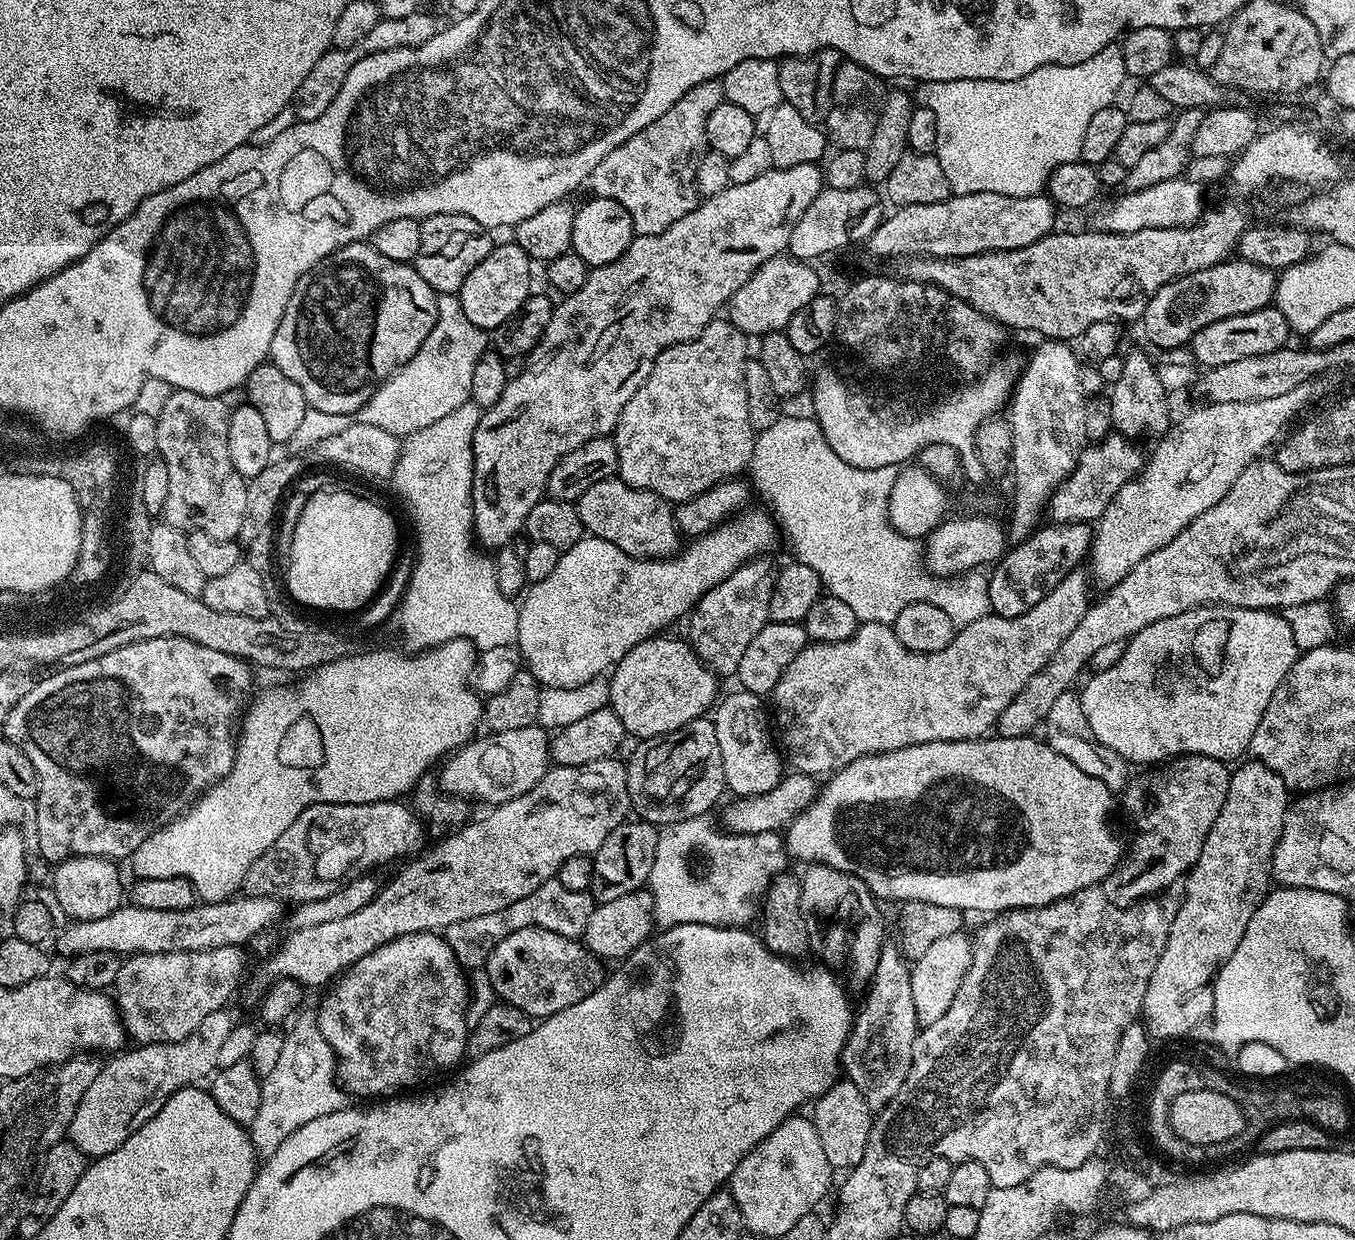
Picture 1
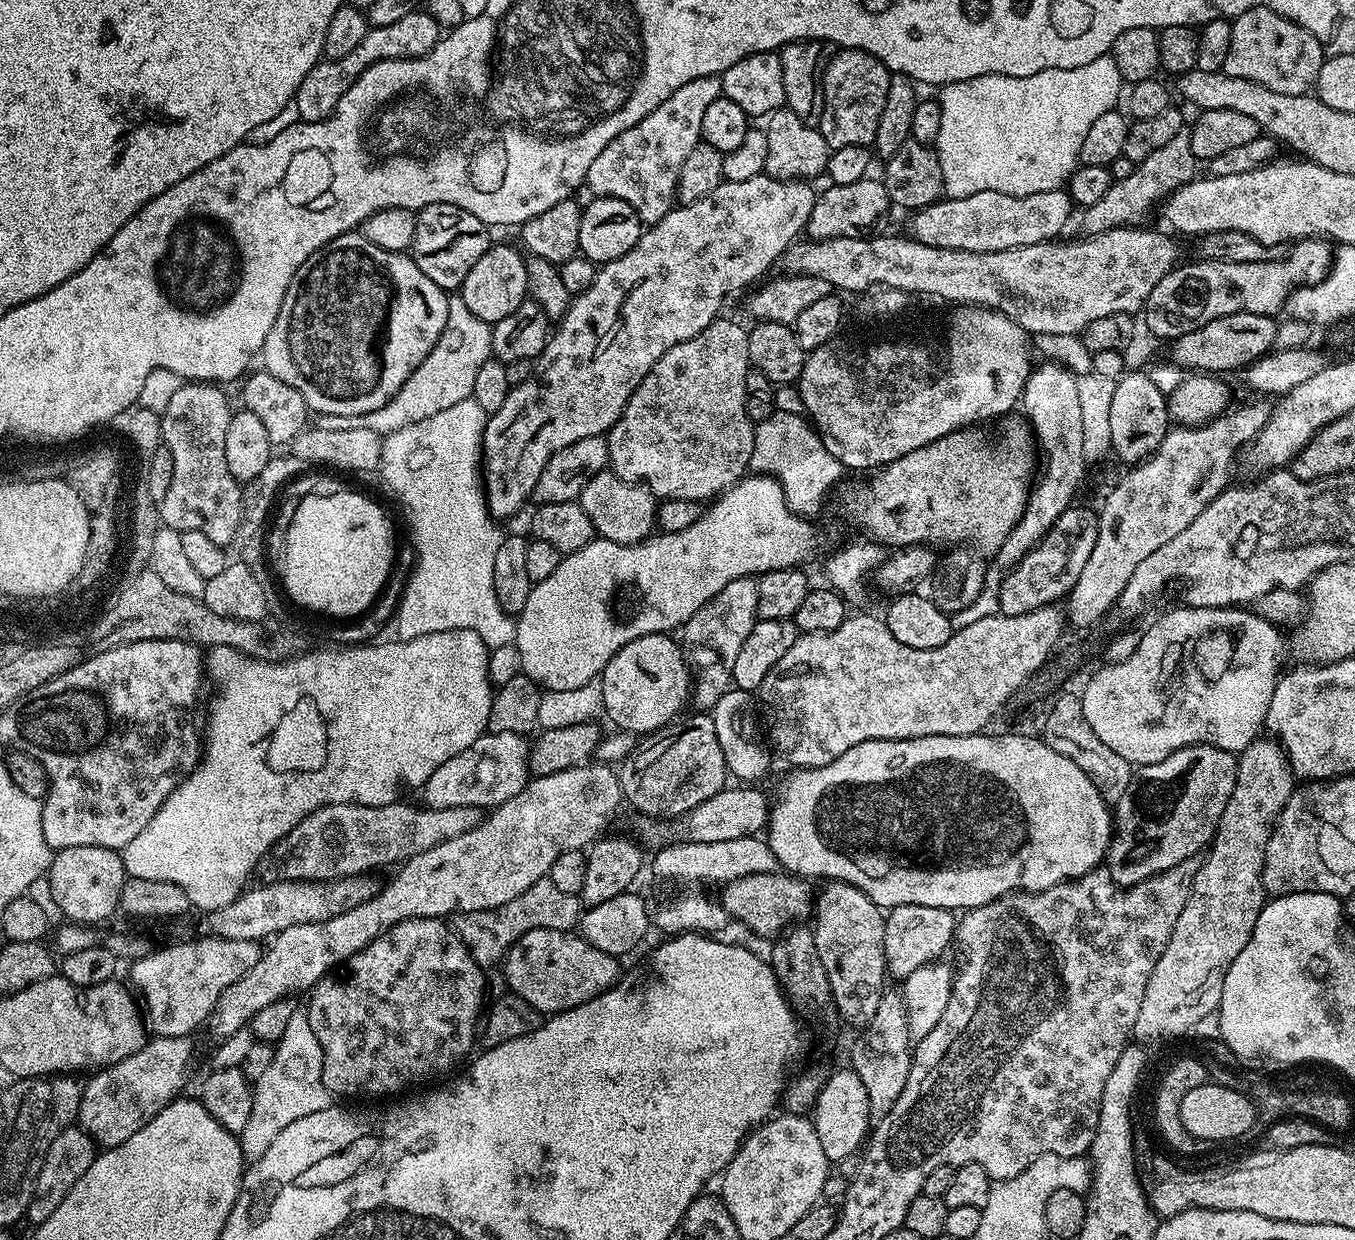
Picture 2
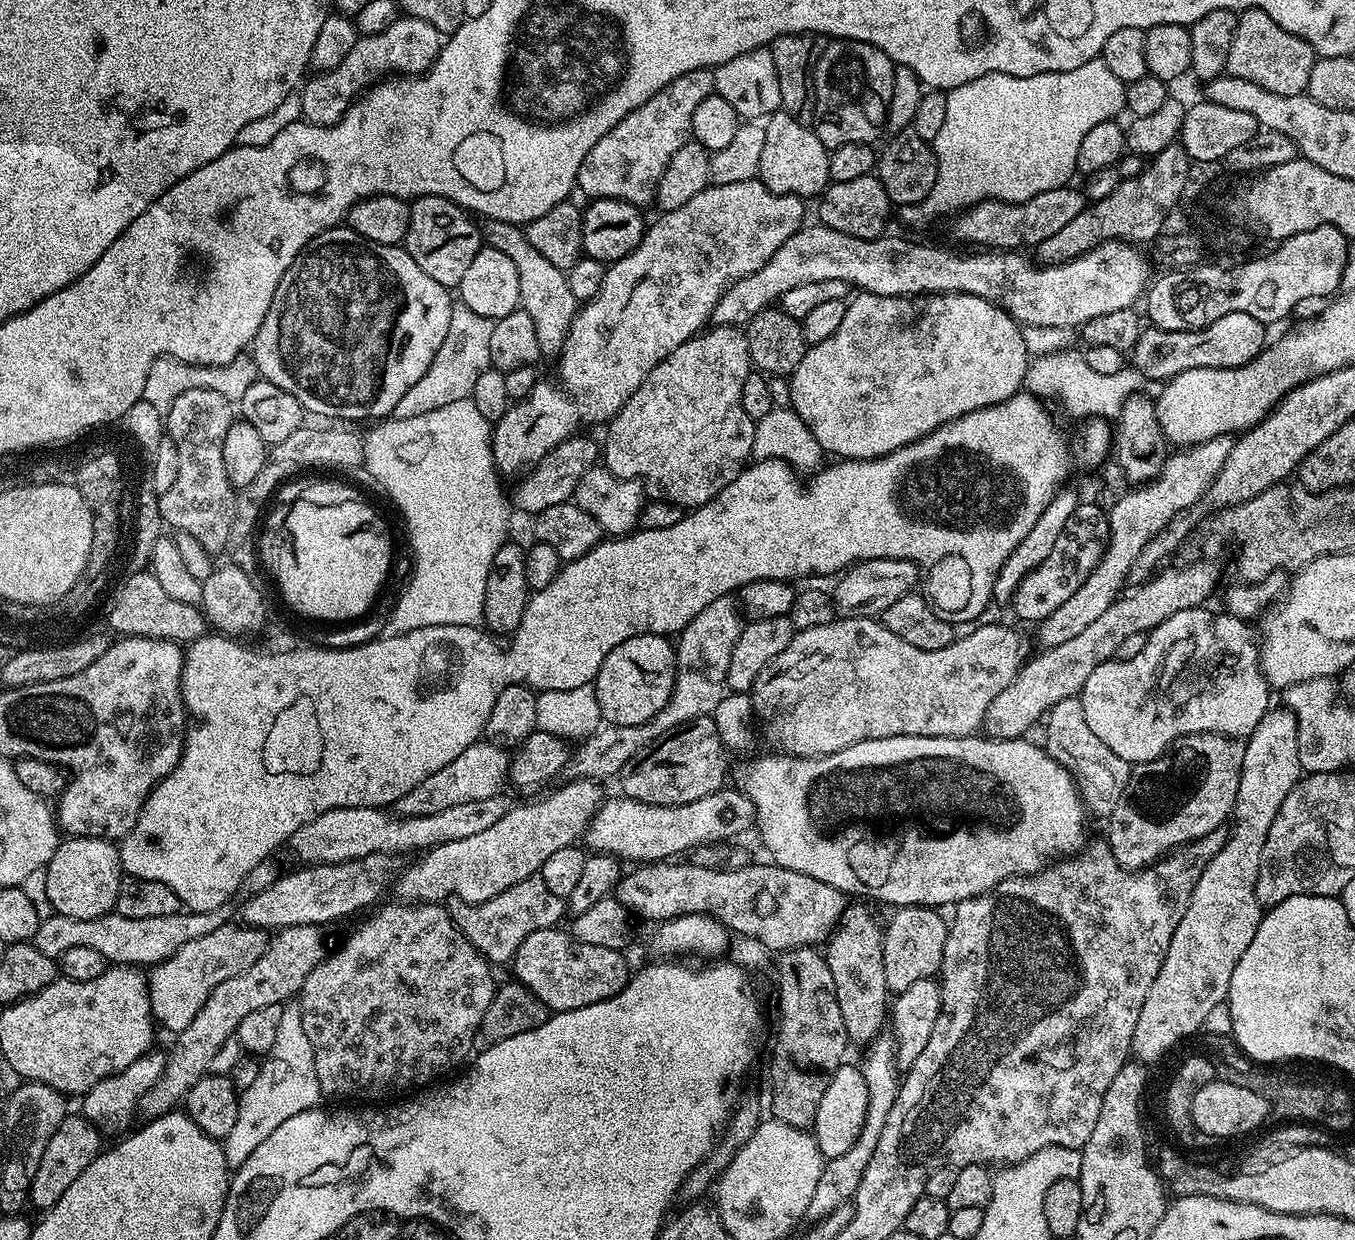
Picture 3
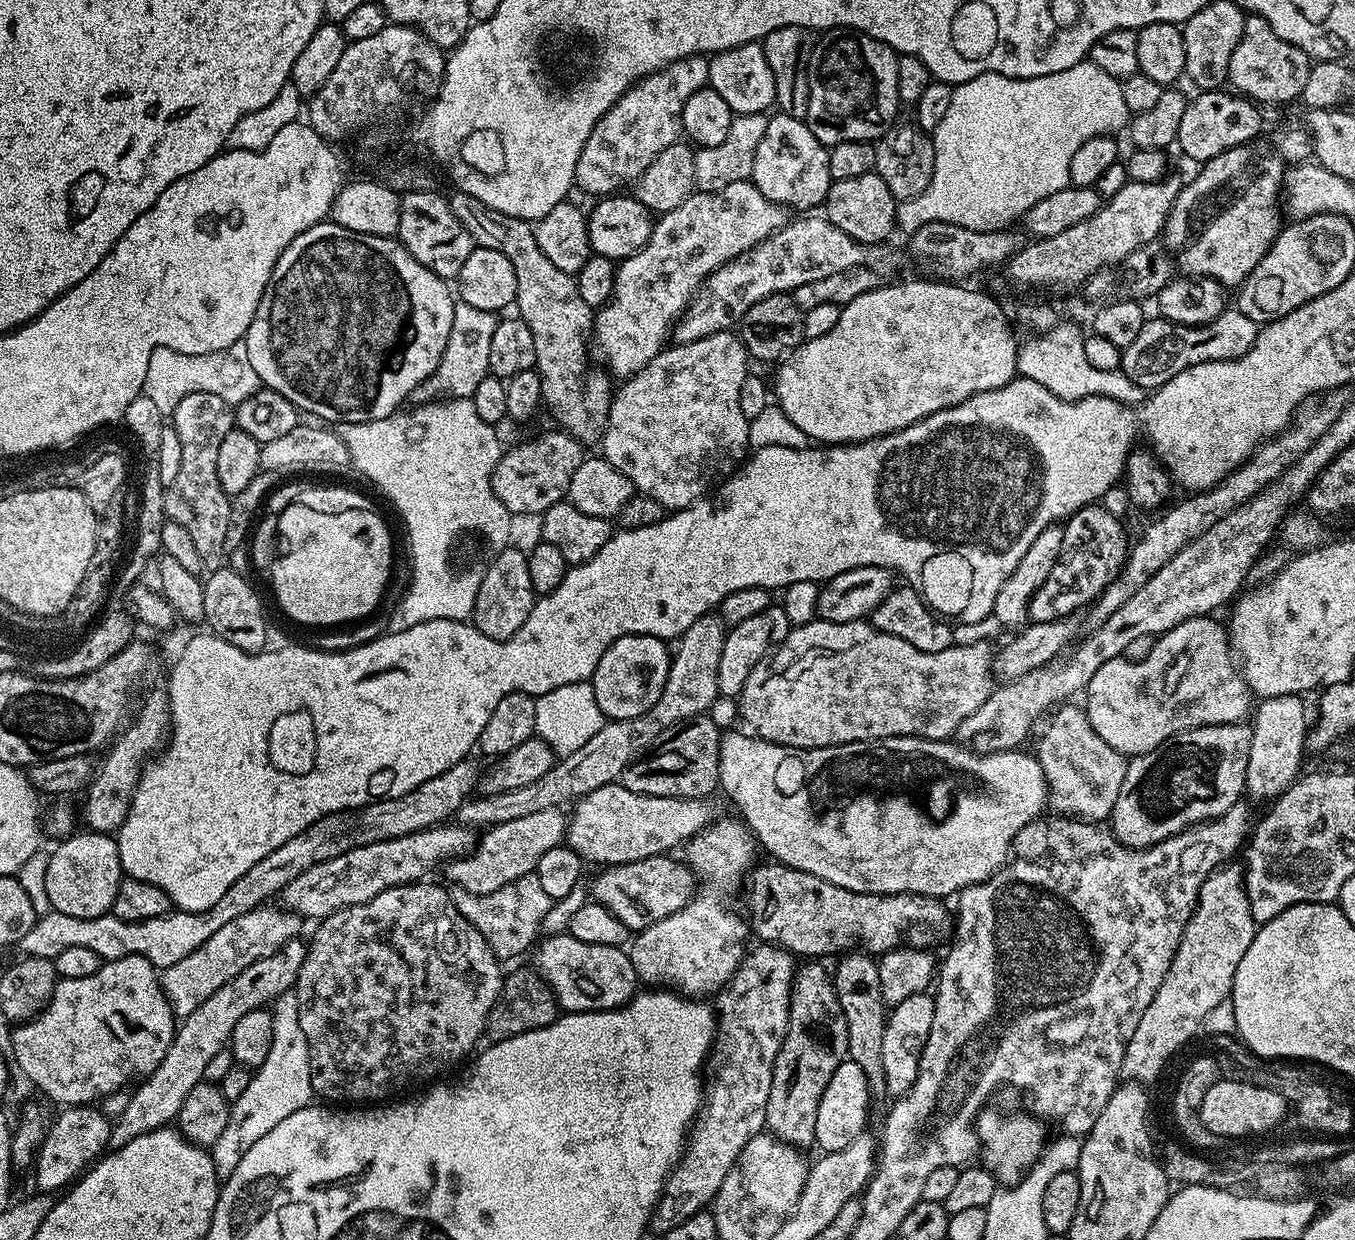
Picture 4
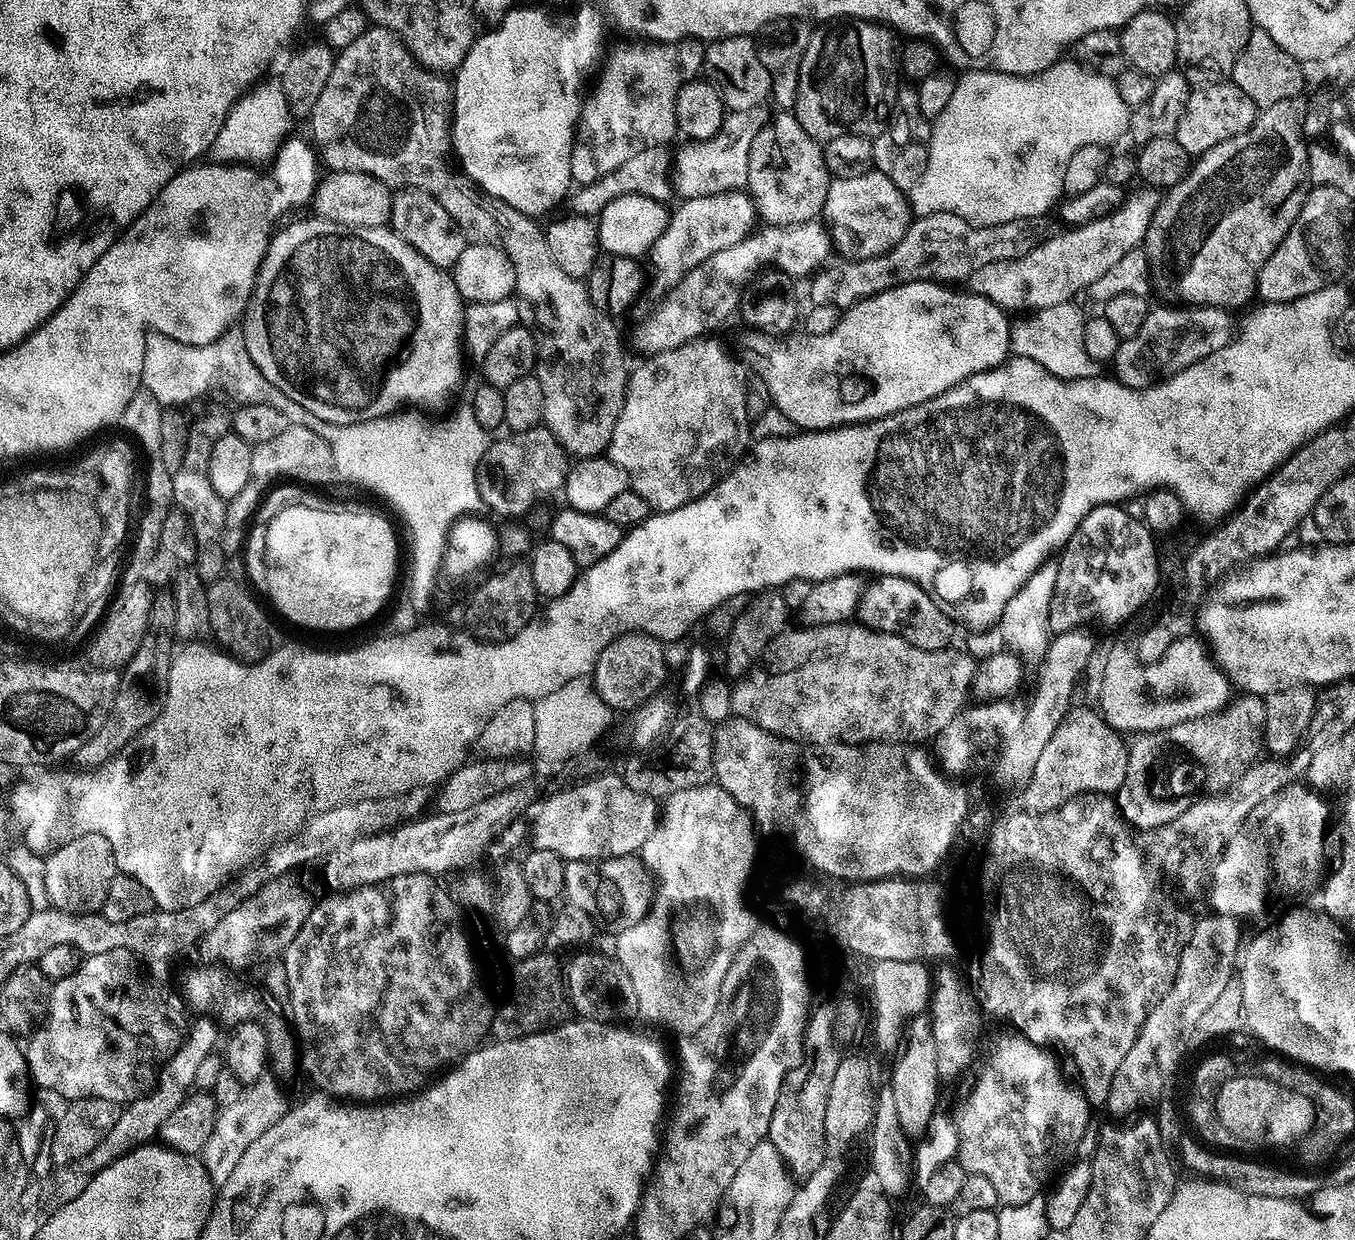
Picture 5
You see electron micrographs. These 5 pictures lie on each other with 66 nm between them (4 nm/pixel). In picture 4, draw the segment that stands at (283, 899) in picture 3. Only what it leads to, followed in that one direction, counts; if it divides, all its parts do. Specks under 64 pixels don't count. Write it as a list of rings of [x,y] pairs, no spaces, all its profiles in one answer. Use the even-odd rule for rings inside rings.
[[[445,822],[409,836],[349,847],[339,856],[318,862],[310,866],[310,870],[302,870],[294,882],[284,887],[283,907],[301,918],[323,918],[343,908],[370,902],[370,898],[397,888],[399,884],[423,881],[427,868],[436,868],[440,863],[443,865],[468,855],[475,848],[477,839],[473,829],[455,822]]]

